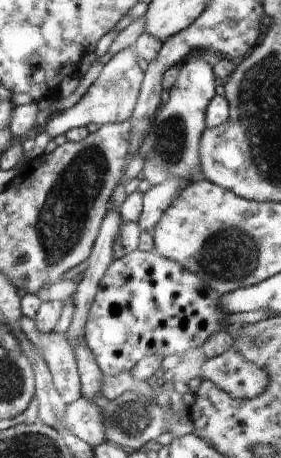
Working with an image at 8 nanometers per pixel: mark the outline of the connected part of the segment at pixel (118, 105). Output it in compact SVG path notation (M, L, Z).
M133 48L118 51L108 63L105 63L99 77L92 83L80 101L74 106L52 114L44 123L45 132L52 139L57 135L66 134L73 128L86 128L89 123L97 125L121 123L129 120L134 112L140 92L144 72L137 64L137 55Z

